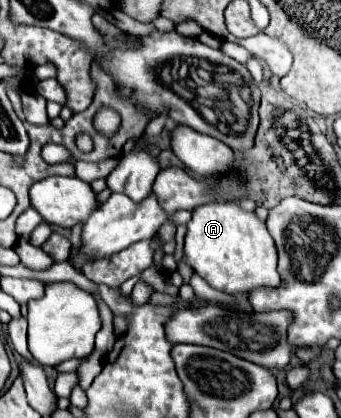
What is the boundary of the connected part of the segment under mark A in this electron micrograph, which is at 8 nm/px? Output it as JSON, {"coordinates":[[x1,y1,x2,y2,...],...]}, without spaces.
{"coordinates":[[209,203,191,211,191,221,187,223,185,233,185,259,199,277,203,277,213,289,233,293,249,293,255,287,277,287,281,277,277,273,277,251,273,237,269,235,265,221,261,221,255,213,243,211,237,203]]}

